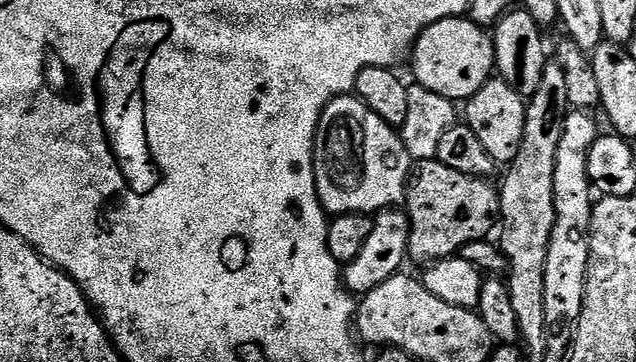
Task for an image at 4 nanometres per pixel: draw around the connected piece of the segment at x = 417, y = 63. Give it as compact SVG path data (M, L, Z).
M452 16L435 22L413 44L412 79L429 91L454 102L467 102L494 75L497 59L493 37L468 18Z

